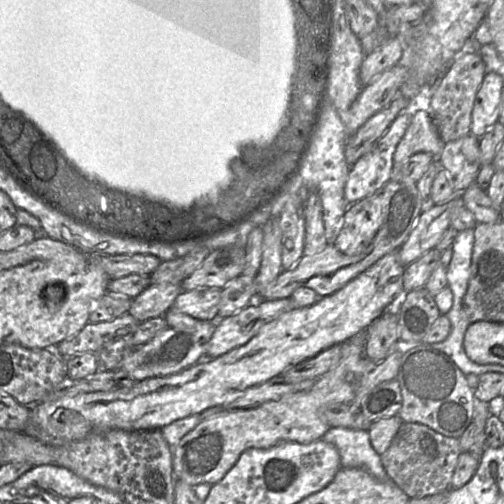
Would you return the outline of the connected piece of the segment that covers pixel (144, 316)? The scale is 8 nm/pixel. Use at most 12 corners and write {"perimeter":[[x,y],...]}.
{"perimeter":[[180,284],[150,285],[132,298],[139,322],[164,316]]}

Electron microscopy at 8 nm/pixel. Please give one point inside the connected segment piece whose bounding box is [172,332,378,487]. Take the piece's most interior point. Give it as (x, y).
(205, 454)

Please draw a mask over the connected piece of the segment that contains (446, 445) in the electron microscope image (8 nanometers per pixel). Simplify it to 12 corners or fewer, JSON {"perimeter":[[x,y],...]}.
{"perimeter":[[403,422],[380,459],[409,498],[451,489],[459,438]]}

